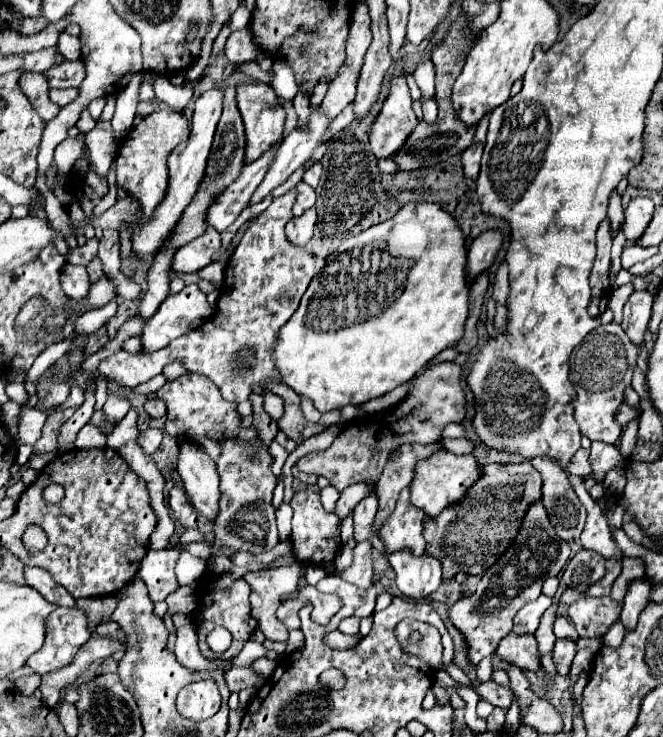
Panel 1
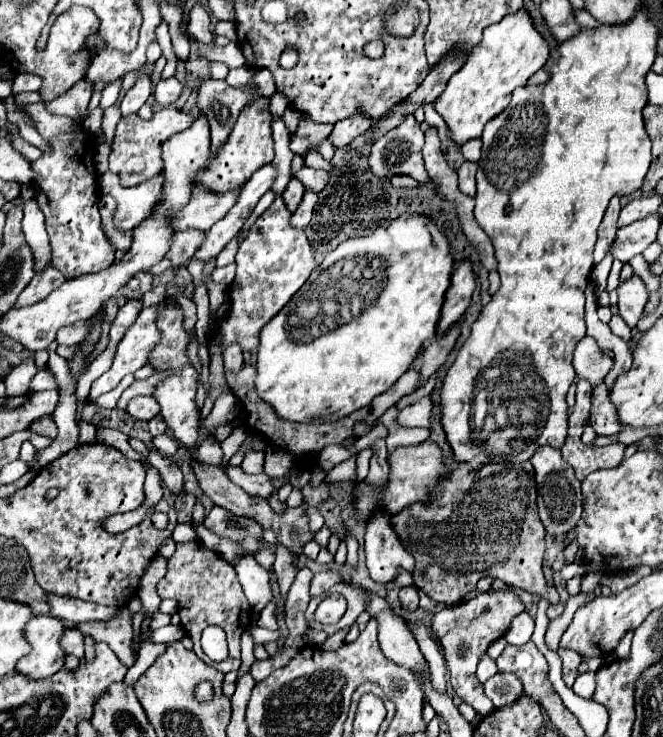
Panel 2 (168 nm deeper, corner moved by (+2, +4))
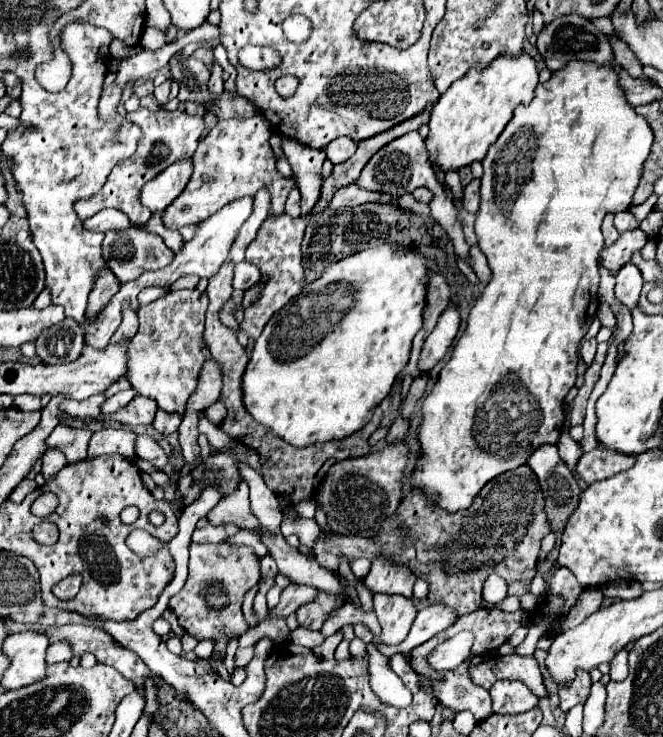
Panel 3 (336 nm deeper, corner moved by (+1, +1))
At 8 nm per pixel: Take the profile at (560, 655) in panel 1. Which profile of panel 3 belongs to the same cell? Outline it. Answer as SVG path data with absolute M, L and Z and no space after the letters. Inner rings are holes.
M580 670L570 688L560 688L560 710L568 712L576 704L584 704L590 696L590 676Z

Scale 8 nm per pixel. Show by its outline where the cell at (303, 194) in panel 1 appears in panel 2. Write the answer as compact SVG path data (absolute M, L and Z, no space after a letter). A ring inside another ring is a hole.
M293 177L293 179L289 181L289 185L287 185L287 189L285 189L285 193L283 193L281 197L283 197L287 209L293 213L293 211L299 207L303 195L305 195L305 187L303 187L303 183L301 183L299 179Z

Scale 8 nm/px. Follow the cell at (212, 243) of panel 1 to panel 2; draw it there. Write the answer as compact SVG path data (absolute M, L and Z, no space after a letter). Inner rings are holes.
M195 229L175 233L169 253L163 257L159 265L149 269L149 273L161 275L167 269L177 269L181 265L187 265L193 259L193 253L197 253L197 249L201 247L201 241L205 241L205 233L197 233Z

